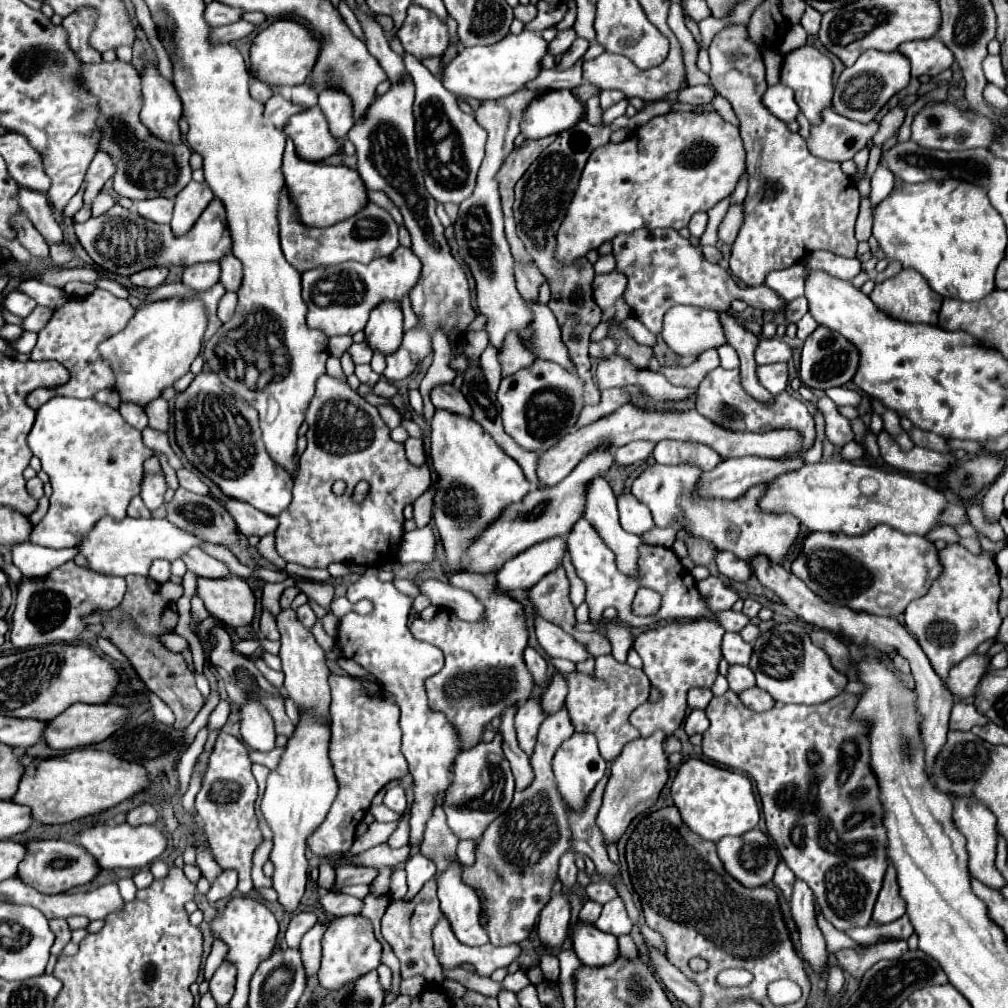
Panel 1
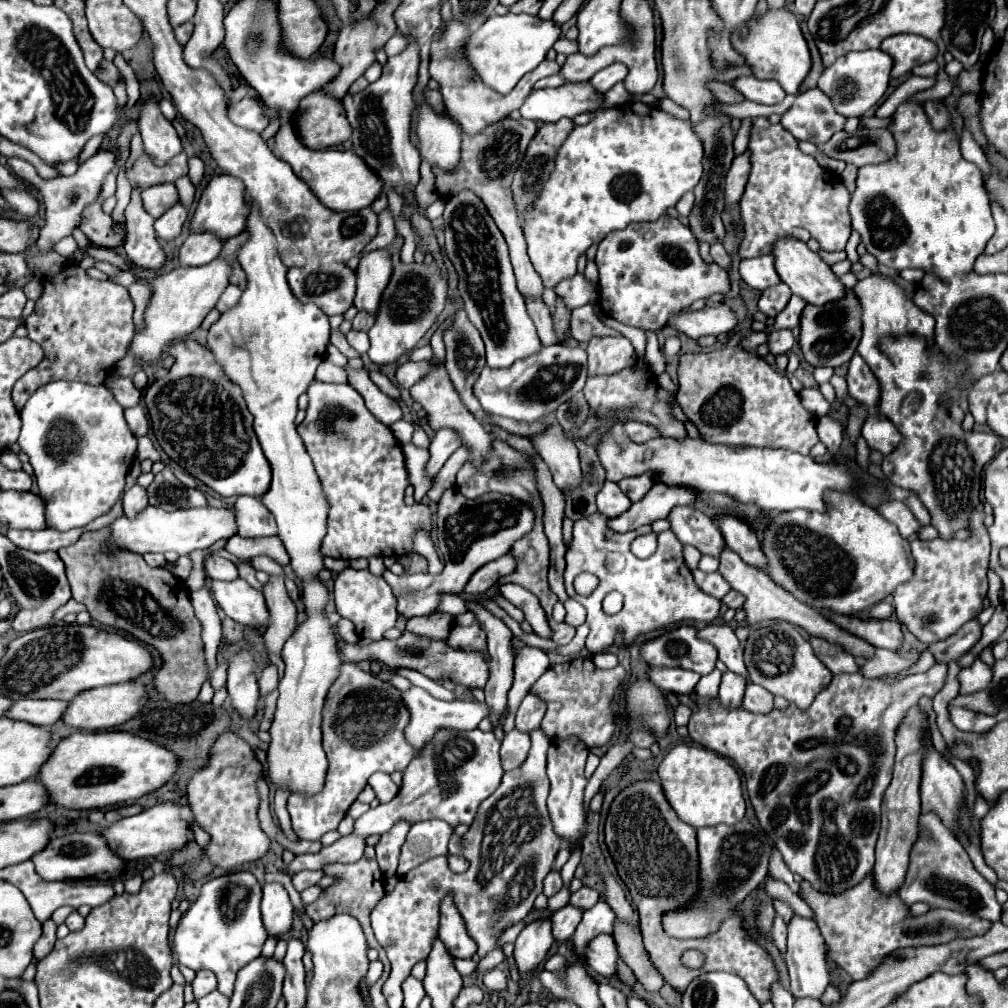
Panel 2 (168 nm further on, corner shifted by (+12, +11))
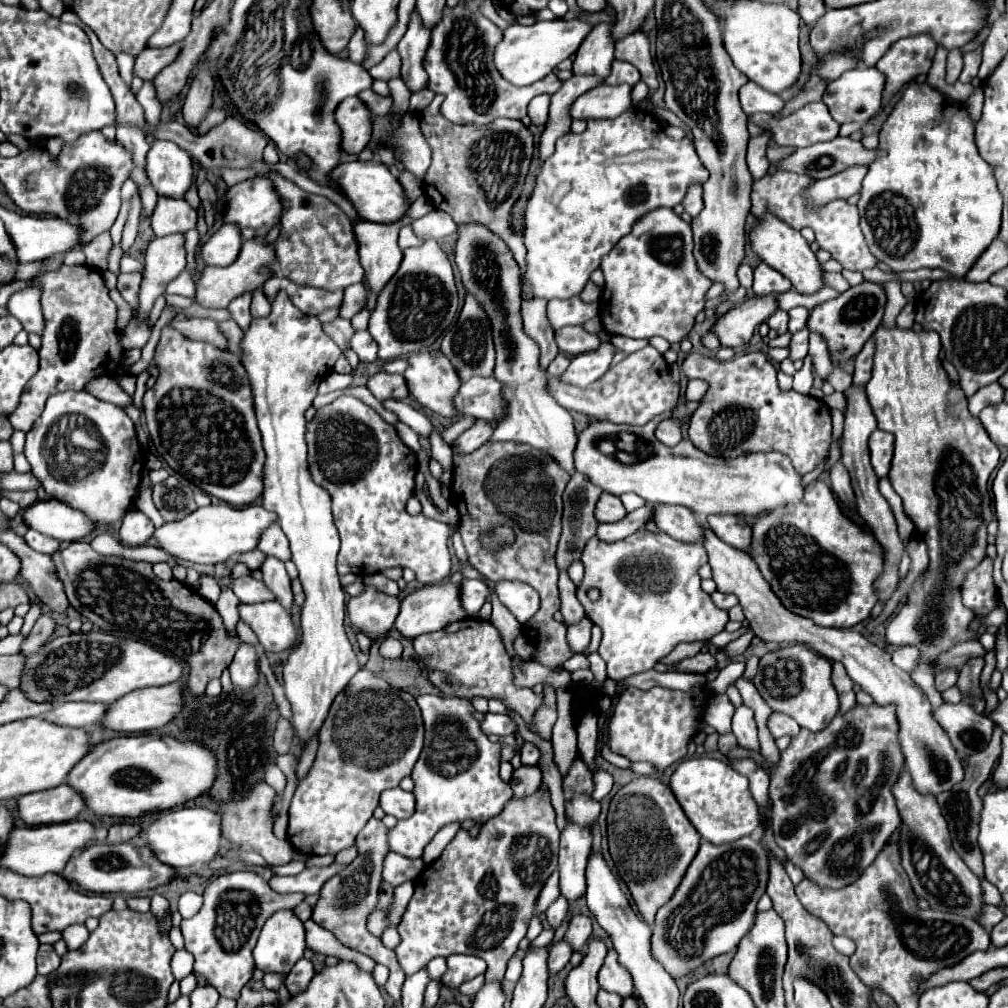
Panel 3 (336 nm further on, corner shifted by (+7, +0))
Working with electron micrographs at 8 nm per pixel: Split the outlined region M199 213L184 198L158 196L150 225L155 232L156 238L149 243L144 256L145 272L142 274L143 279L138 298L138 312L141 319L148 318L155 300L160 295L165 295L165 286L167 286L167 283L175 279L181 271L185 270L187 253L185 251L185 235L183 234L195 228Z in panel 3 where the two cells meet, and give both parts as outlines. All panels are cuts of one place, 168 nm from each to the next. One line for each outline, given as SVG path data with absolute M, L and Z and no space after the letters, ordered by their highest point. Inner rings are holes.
M158 196L150 226L153 228L156 238L172 233L185 234L186 231L195 228L199 213L184 198Z
M172 233L165 237L155 238L149 243L147 247L144 264L145 272L142 274L142 283L138 298L138 312L140 313L140 318L148 318L150 315L153 303L160 295L165 295L165 286L169 281L175 279L184 271L187 265L186 251L185 251L185 235L184 233Z

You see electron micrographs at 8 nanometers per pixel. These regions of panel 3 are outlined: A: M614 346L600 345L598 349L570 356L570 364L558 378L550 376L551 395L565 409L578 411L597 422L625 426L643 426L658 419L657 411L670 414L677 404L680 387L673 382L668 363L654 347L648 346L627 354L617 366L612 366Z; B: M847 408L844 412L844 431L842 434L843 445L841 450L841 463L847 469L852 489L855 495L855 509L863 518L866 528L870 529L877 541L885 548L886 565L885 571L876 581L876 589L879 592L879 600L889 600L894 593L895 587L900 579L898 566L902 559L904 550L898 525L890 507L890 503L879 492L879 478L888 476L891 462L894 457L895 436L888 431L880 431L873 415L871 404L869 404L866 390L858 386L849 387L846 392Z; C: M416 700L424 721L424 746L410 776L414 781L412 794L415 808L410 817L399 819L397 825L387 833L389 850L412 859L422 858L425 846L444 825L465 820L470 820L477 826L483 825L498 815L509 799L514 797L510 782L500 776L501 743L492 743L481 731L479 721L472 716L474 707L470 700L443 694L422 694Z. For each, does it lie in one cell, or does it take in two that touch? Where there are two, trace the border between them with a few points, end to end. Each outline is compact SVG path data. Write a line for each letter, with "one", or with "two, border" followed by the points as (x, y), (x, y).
A: two, border (611, 365), (595, 381), (583, 389), (574, 385), (568, 385), (559, 381), (558, 378)
B: two, border (877, 427), (869, 436), (867, 448), (870, 465), (878, 478)
C: one

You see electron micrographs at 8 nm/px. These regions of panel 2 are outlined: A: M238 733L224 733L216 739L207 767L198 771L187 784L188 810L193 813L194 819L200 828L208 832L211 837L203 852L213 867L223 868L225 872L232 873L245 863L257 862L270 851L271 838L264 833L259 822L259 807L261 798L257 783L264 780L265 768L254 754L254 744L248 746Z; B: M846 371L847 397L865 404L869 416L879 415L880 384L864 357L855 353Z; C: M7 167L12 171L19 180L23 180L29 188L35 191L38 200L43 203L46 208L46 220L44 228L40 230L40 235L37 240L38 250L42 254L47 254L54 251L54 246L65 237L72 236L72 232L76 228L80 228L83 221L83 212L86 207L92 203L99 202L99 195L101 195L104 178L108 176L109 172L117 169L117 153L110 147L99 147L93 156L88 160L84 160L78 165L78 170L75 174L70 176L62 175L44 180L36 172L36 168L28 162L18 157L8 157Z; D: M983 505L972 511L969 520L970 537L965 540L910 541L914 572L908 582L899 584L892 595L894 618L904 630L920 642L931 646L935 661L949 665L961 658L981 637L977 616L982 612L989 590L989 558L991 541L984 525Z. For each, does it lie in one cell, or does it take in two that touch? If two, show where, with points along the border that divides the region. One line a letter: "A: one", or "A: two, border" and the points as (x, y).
A: one
B: one
C: one
D: two, border (975, 619), (964, 623), (950, 636), (936, 641), (931, 646)

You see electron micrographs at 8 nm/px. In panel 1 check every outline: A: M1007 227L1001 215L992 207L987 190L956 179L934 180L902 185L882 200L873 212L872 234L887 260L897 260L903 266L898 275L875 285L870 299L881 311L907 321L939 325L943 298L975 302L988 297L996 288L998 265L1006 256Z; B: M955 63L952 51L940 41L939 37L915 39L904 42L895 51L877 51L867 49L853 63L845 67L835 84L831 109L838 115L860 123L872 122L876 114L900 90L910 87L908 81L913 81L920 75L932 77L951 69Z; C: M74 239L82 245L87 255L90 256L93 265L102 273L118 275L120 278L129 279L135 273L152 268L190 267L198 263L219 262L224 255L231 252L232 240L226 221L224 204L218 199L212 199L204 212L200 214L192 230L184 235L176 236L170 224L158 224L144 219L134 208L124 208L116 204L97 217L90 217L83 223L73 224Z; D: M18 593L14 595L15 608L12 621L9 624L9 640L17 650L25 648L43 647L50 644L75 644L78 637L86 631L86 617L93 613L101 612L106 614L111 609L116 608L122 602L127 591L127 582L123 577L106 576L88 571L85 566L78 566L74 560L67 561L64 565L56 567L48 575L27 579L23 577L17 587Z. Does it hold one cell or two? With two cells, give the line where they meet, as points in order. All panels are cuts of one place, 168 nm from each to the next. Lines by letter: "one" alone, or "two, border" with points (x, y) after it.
A: two, border (903, 268), (913, 268), (942, 298)
B: two, border (896, 50), (902, 53), (910, 63), (912, 79)
C: one
D: one

